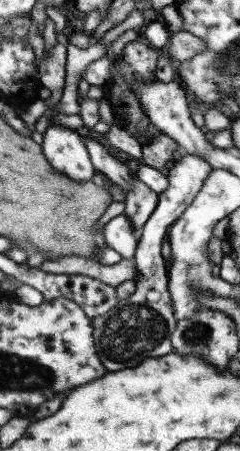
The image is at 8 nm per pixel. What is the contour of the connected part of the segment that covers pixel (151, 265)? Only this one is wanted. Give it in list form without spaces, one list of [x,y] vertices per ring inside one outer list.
[[[186,154],[178,161],[173,161],[165,170],[168,177],[168,188],[158,195],[158,203],[155,211],[151,213],[149,221],[145,223],[141,237],[139,238],[137,248],[134,254],[135,268],[139,277],[135,279],[135,291],[125,299],[118,300],[114,308],[107,315],[97,316],[92,319],[93,323],[93,342],[97,345],[97,355],[100,356],[101,363],[108,372],[119,371],[137,367],[147,358],[161,357],[171,353],[171,335],[176,329],[176,317],[172,310],[172,299],[168,289],[168,267],[167,261],[162,257],[161,248],[163,240],[168,236],[171,224],[178,221],[181,214],[185,213],[193,203],[195,196],[201,191],[205,179],[209,177],[209,173],[214,171],[212,166],[206,159],[197,157],[196,155]]]

